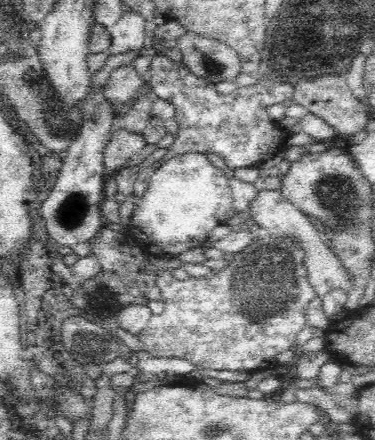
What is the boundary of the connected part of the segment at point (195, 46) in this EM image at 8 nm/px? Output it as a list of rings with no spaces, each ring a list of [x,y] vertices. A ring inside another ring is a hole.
[[[187,31],[176,46],[182,52],[182,63],[213,84],[234,81],[241,72],[242,61],[227,44]]]

